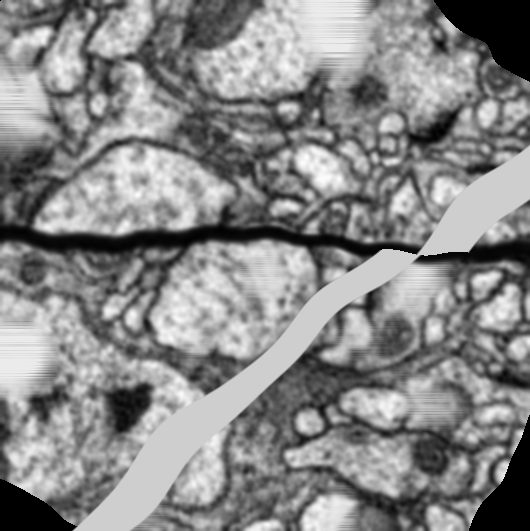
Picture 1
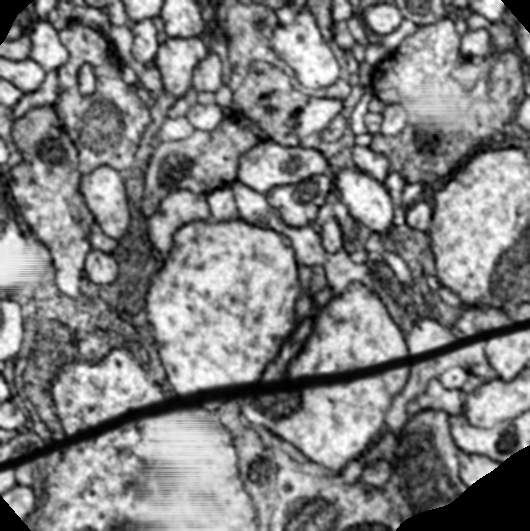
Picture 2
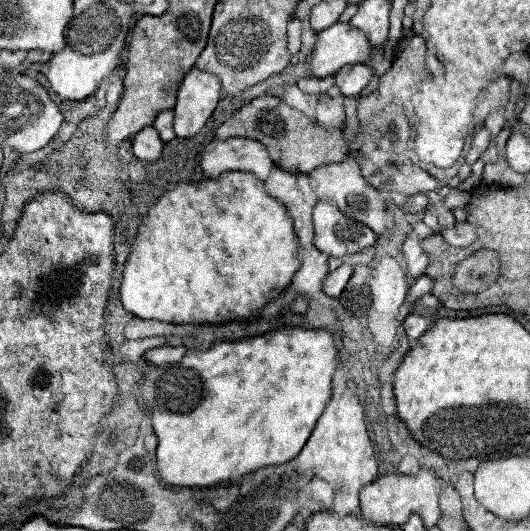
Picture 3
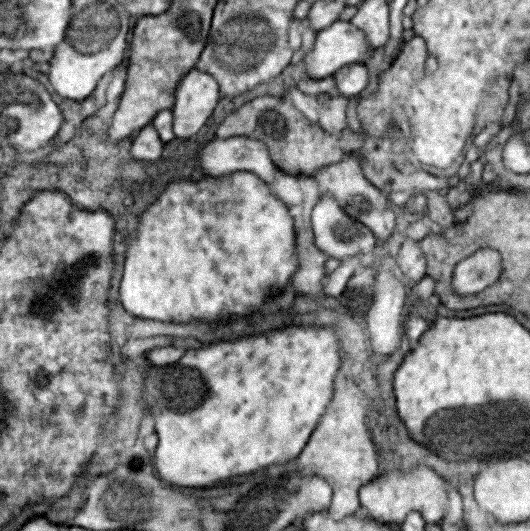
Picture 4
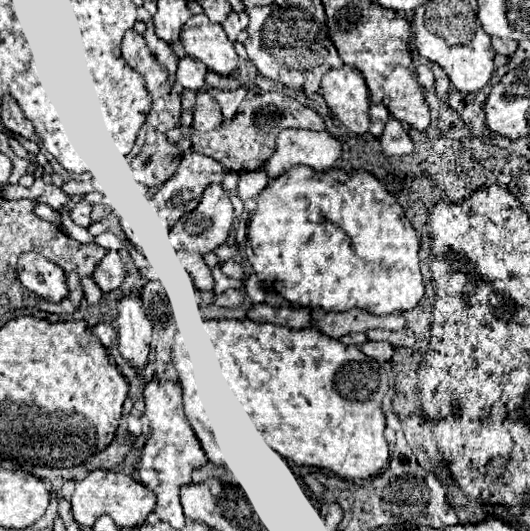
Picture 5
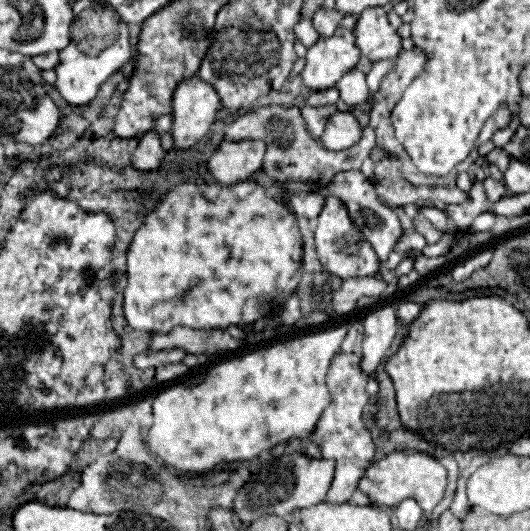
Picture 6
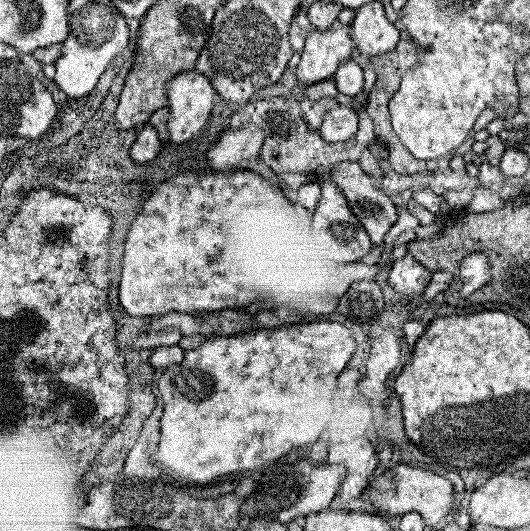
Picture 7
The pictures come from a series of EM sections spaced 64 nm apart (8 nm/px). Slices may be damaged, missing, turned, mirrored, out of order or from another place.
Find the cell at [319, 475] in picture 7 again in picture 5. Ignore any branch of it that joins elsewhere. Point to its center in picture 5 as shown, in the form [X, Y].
[236, 514]

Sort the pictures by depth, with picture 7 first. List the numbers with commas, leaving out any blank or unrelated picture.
7, 6, 5, 4, 3, 2, 1

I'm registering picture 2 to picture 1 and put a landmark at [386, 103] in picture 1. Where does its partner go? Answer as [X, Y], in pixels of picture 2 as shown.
[415, 118]

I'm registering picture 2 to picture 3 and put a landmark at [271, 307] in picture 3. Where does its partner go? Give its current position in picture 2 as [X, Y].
[300, 303]

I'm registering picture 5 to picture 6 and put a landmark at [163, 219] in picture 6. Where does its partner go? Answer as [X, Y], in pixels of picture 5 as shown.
[383, 203]

